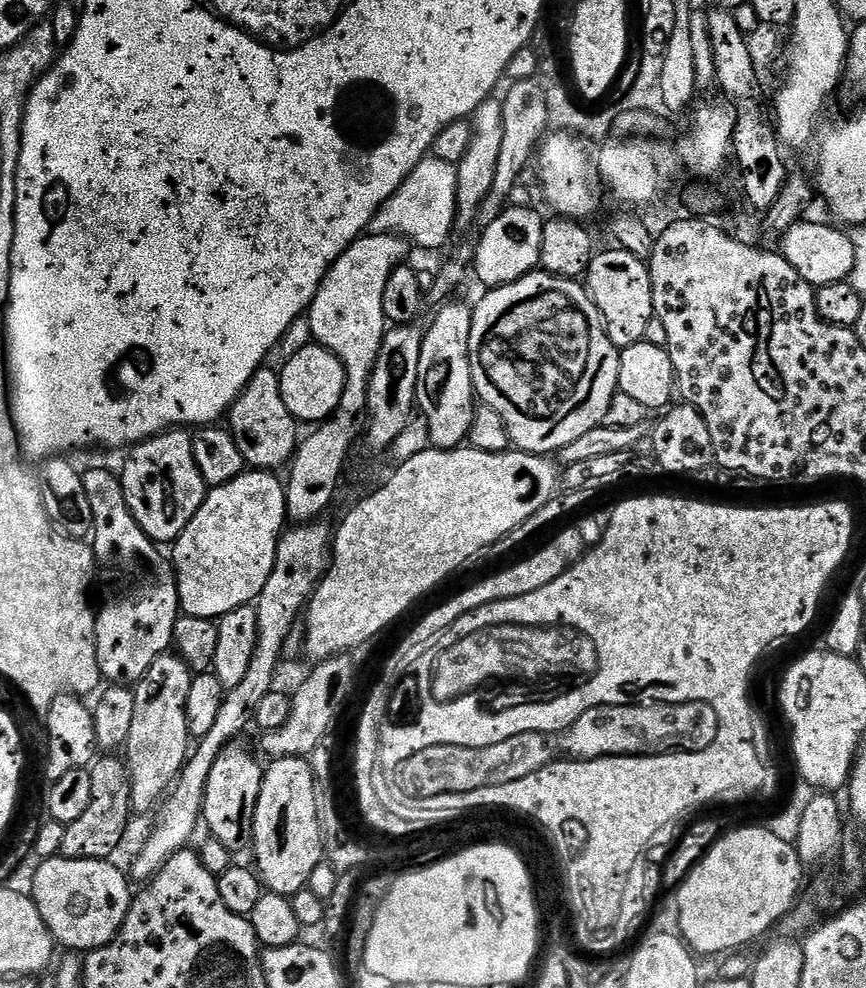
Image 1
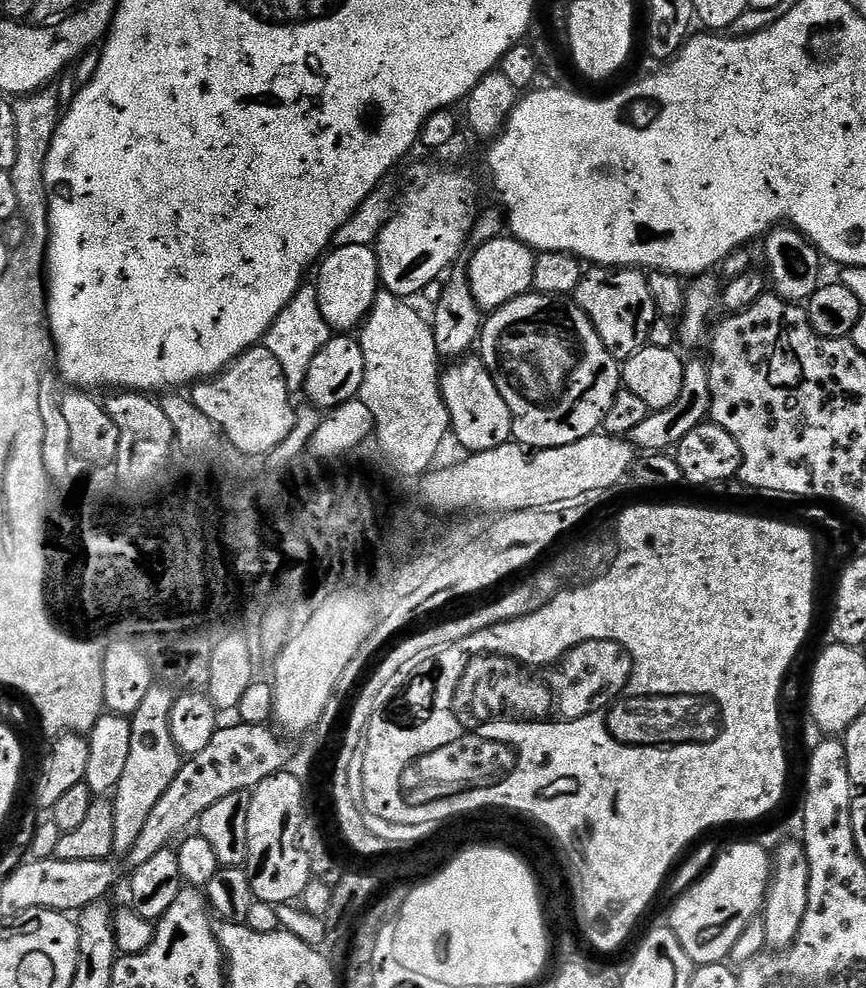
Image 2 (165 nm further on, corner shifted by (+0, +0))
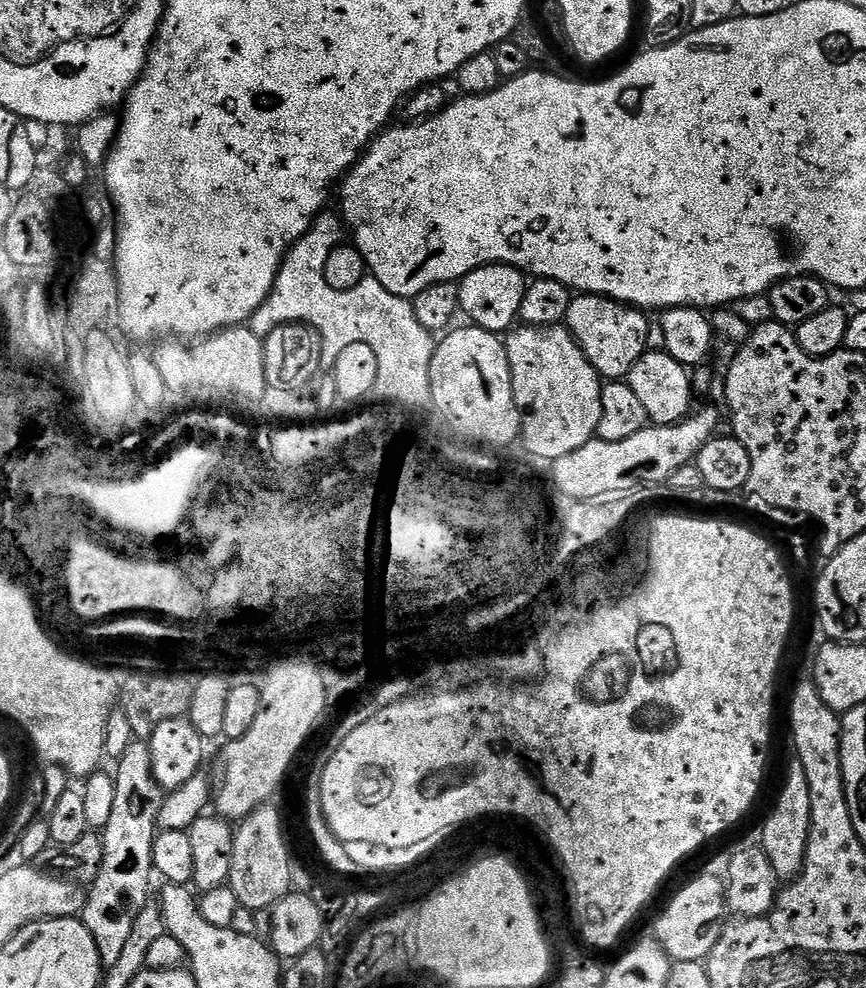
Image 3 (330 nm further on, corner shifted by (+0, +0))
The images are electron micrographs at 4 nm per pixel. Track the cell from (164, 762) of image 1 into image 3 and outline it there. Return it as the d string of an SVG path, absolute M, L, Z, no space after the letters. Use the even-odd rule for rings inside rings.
M132 742L122 754L118 763L114 779L116 789L114 790L114 808L111 811L109 824L102 829L104 837L104 861L98 870L98 878L87 889L84 901L82 919L94 942L98 946L100 963L105 969L114 966L122 955L122 950L134 927L134 918L138 918L140 911L150 902L148 887L154 881L154 869L152 867L152 847L156 841L158 825L156 819L160 813L160 807L164 805L165 789L160 787L152 773L152 759L147 743Z

